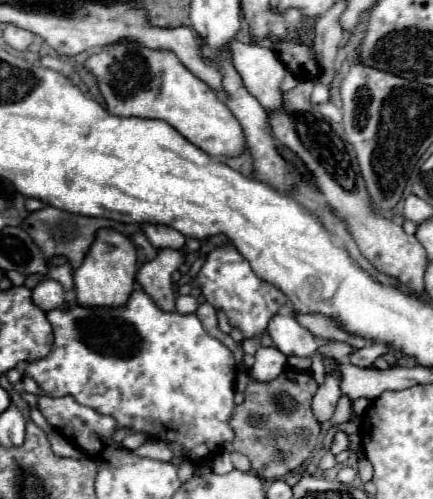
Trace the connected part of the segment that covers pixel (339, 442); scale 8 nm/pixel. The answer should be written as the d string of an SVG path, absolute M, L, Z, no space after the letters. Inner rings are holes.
M338 430L338 432L334 434L334 438L332 438L330 450L332 450L334 454L338 454L338 452L342 452L342 450L346 450L346 448L348 448L348 434L342 432L342 430Z

